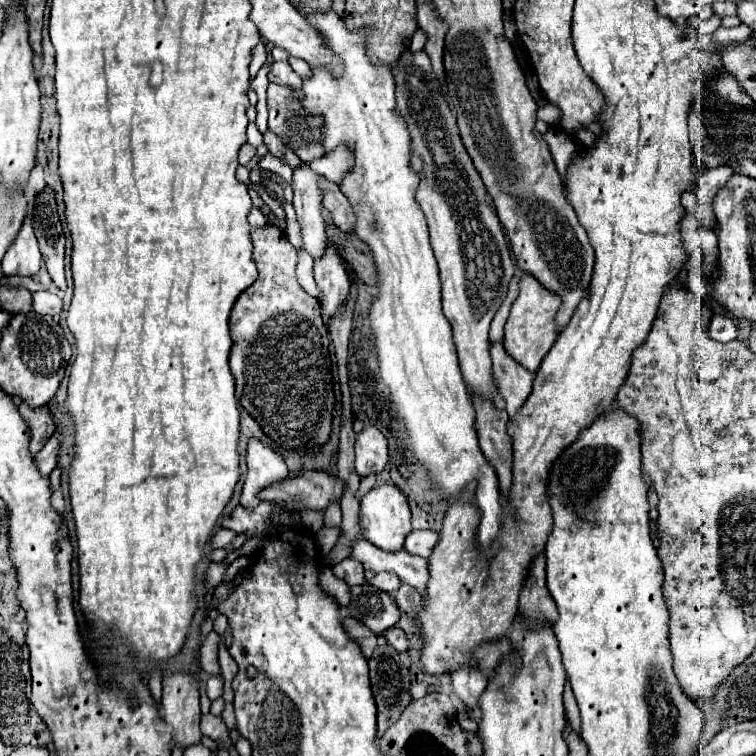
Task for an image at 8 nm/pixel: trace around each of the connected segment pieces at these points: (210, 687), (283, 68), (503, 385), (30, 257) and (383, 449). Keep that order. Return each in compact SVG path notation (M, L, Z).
M211 676L207 682L207 696L211 700L217 700L223 694L223 680L219 676Z
M287 60L283 62L273 62L271 64L271 72L269 72L269 82L273 84L285 84L287 88L293 88L293 90L301 90L301 78L293 72L293 68L289 66Z
M503 340L493 342L489 346L491 362L493 362L493 378L497 384L499 394L507 402L509 416L515 416L515 412L521 408L521 404L531 394L531 384L535 380L535 374L517 364L503 348Z
M27 216L17 238L11 242L9 250L5 252L3 260L3 274L5 276L35 276L41 266L41 252L37 238L33 234L33 222Z
M367 426L361 434L357 434L355 442L355 468L359 476L379 474L389 462L387 440L379 428Z

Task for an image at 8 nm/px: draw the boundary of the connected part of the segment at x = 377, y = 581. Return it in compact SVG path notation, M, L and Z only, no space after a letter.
M365 572L365 578L367 578L367 582L371 584L371 586L375 586L375 588L379 588L379 590L383 590L383 592L389 592L389 594L395 594L397 592L397 588L399 588L399 578L397 578L397 574L389 574L389 572Z

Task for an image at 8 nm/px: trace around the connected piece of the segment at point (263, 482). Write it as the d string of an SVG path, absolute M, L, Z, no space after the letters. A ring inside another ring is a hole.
M249 438L245 460L247 460L247 476L239 502L245 508L255 508L261 502L257 498L257 492L269 484L285 480L289 476L289 470L285 466L283 456L265 446L259 438Z

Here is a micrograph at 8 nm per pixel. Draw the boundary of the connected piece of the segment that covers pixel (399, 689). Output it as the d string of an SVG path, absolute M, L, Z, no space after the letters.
M383 638L379 640L379 646L375 648L373 656L369 658L369 674L371 674L371 686L373 686L373 698L377 704L377 740L385 734L389 724L395 724L401 716L401 712L409 706L411 702L411 676L409 670L401 664L399 652L389 646Z

